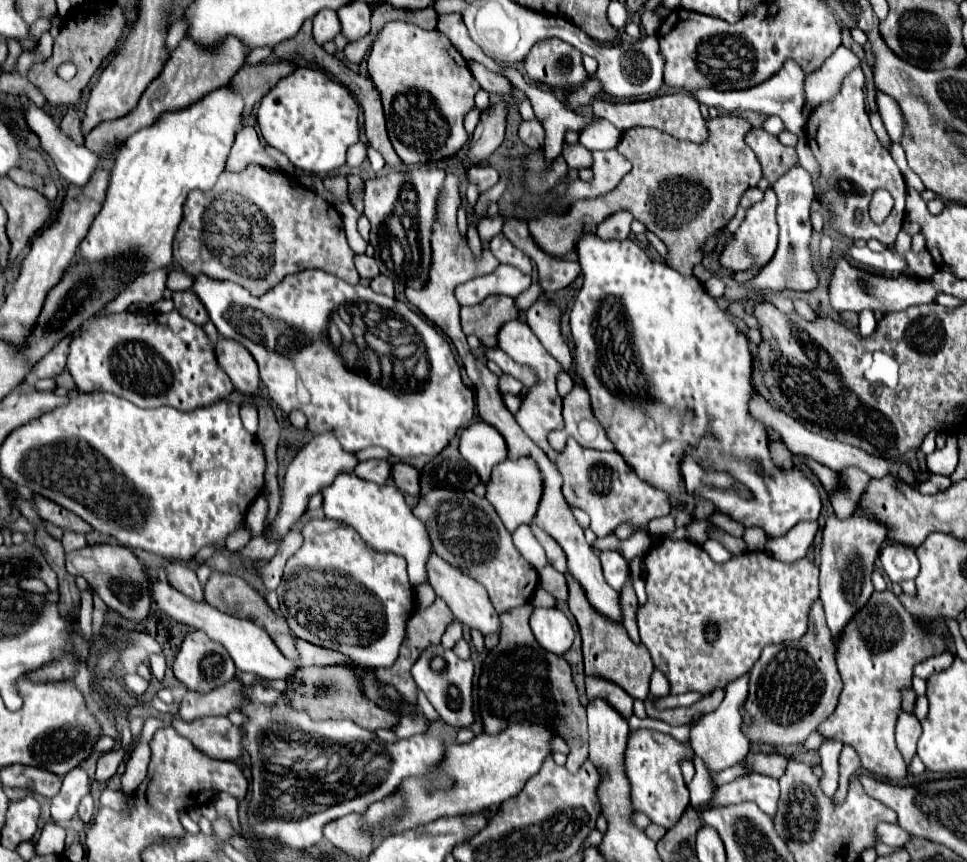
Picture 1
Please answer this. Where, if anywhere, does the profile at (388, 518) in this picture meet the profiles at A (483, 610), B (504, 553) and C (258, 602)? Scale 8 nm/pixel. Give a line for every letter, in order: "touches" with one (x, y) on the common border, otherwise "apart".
A: touches (426, 568)
B: touches (425, 527)
C: apart

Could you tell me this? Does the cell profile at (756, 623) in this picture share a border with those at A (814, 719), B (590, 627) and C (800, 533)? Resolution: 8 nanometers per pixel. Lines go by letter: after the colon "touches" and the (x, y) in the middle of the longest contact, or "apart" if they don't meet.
A: touches (786, 640)
B: touches (649, 653)
C: touches (783, 560)

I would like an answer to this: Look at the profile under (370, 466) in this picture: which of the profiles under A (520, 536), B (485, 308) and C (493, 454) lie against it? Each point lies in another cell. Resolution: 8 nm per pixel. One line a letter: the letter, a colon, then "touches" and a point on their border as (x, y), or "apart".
A: apart
B: apart
C: apart

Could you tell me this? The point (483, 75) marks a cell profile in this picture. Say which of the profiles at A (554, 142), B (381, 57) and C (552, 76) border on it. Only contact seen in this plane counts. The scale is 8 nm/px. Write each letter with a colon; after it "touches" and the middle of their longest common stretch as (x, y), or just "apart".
A: touches (507, 79)
B: touches (473, 75)
C: apart

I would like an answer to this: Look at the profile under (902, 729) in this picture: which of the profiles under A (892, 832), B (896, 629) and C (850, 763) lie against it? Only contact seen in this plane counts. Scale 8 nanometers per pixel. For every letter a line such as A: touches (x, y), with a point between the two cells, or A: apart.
A: apart
B: touches (895, 740)
C: apart

